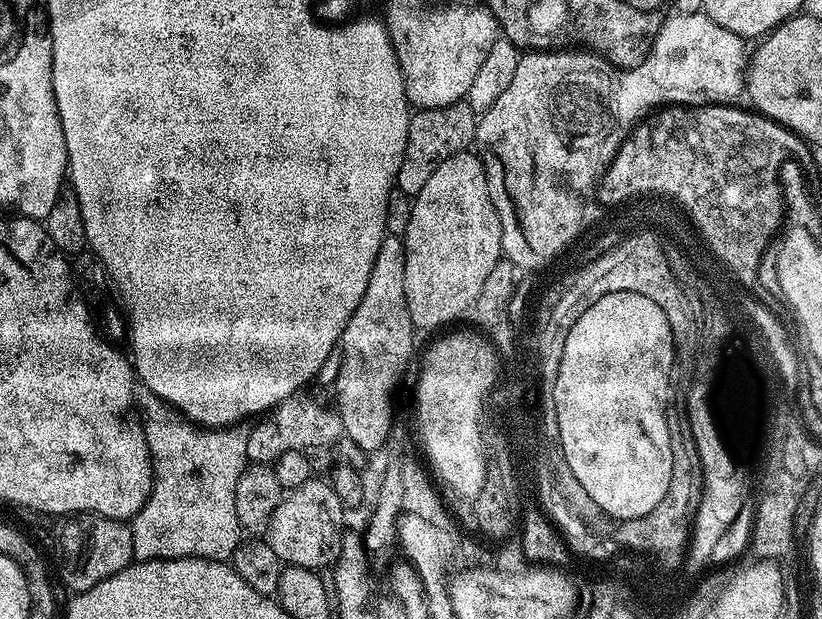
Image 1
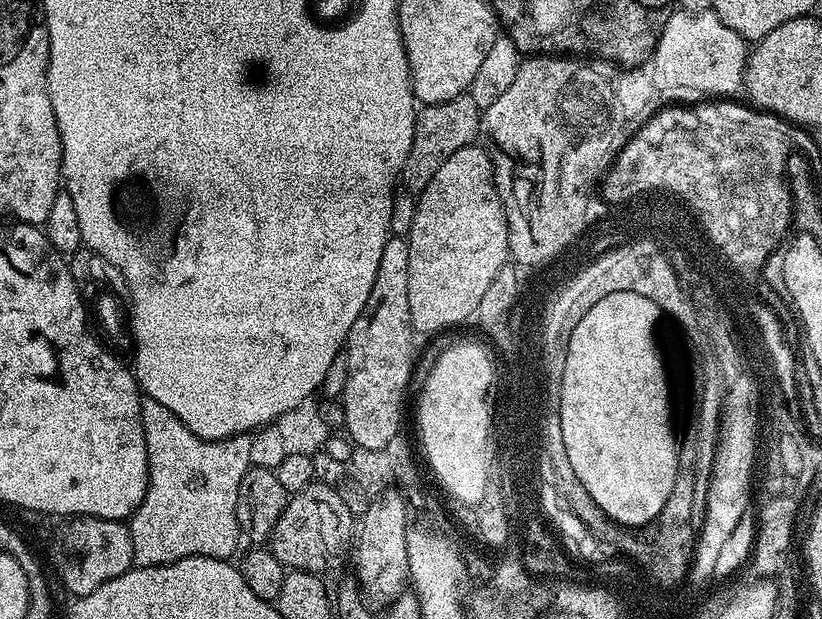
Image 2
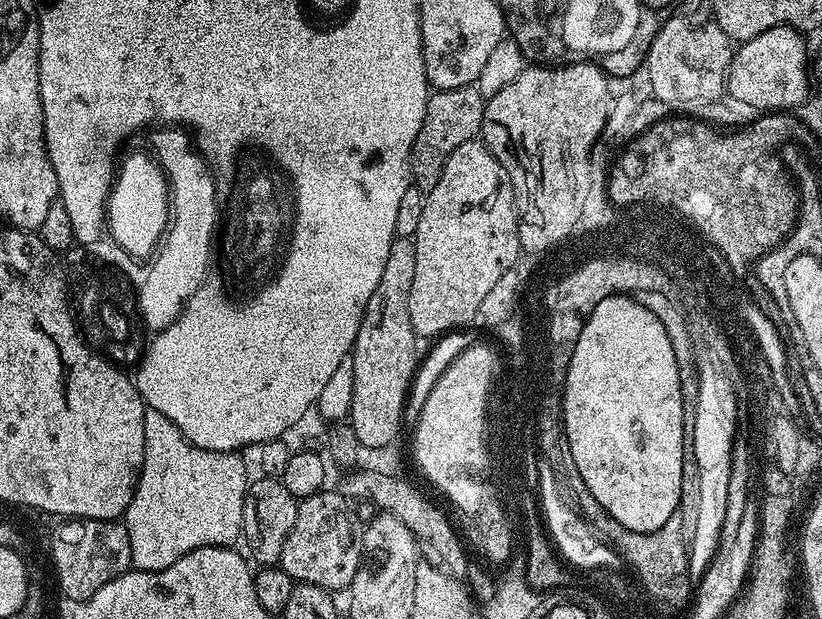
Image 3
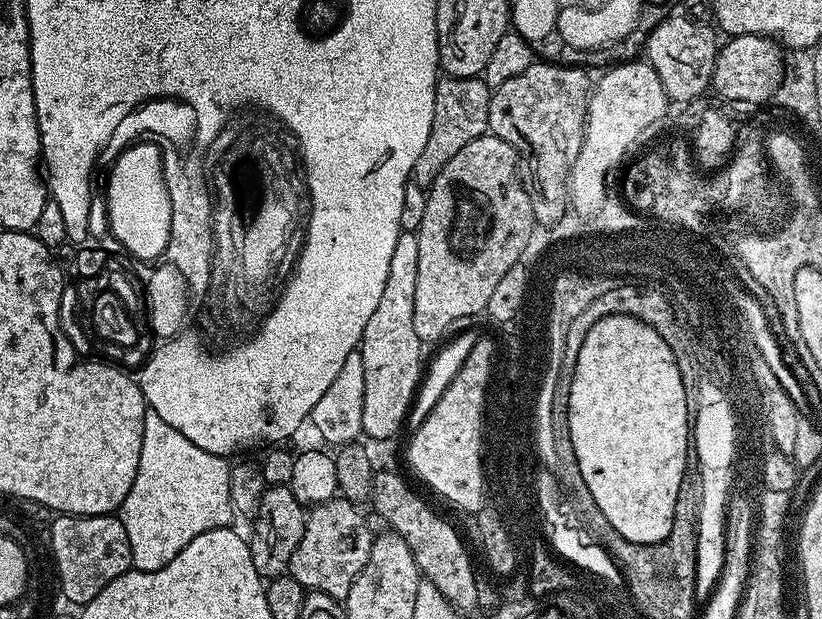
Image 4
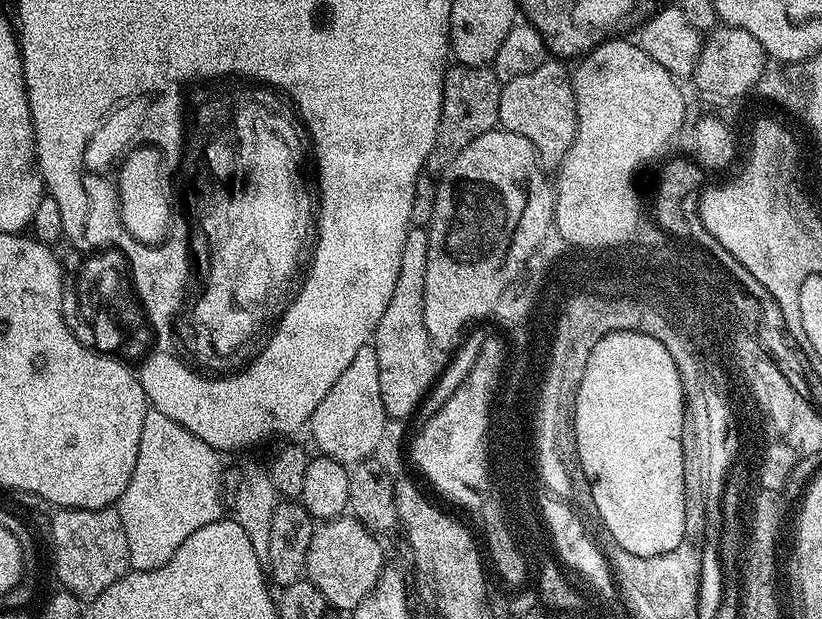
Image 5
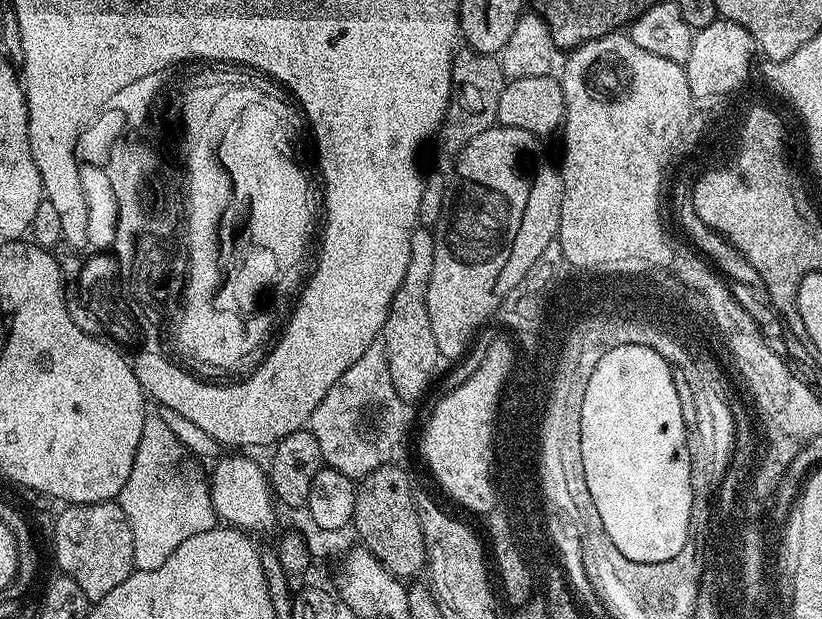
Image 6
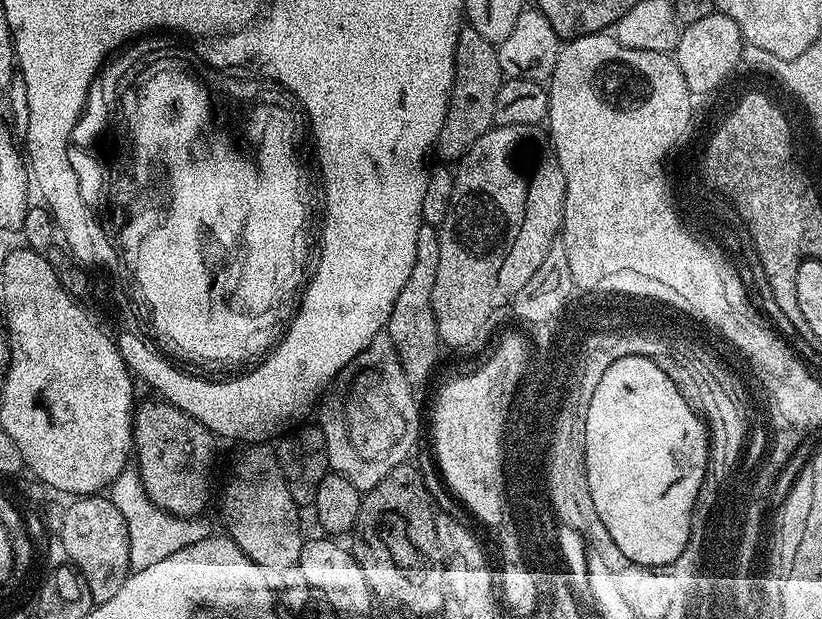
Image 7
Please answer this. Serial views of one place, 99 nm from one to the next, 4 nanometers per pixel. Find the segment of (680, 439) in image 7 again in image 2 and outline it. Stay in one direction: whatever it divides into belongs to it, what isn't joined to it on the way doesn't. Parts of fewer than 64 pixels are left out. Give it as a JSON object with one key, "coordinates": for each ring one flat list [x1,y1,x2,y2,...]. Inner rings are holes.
{"coordinates":[[615,292,606,294,602,302,594,302,590,310,574,326,570,334,570,346,566,350,566,370,563,371,561,384,562,420,566,427,567,457,574,466,579,482,589,491,590,498,601,513,604,512,609,521,623,526,639,526,651,523,666,505,666,500,674,488,675,471,678,470,678,436,672,433,672,408,668,405,668,372,664,369,664,360,656,349,656,319,661,319,662,313,650,298,642,298,642,294]]}

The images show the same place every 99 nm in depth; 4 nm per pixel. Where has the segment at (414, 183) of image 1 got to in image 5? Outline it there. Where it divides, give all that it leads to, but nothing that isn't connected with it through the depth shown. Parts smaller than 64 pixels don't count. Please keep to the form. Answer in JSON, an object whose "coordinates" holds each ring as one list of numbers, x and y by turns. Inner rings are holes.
{"coordinates":[[453,63,444,73,444,89,442,90,442,114,436,135,436,144,430,157,431,167,443,170,448,167,474,138,493,131,499,125,498,102,502,81,498,79,491,67,470,66]]}

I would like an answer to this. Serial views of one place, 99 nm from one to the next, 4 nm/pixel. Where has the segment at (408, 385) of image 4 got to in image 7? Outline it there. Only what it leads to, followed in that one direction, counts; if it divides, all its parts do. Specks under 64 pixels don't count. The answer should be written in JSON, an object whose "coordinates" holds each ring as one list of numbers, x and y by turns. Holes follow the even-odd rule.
{"coordinates":[[421,223,418,242,414,246,414,266,406,276,406,286,394,302,394,310,388,319,386,334,398,350,402,370,413,386,420,386,428,380,428,375,436,368,441,359,437,351,437,327,434,318,434,278,438,278,438,258,440,257,440,234,435,224]]}

